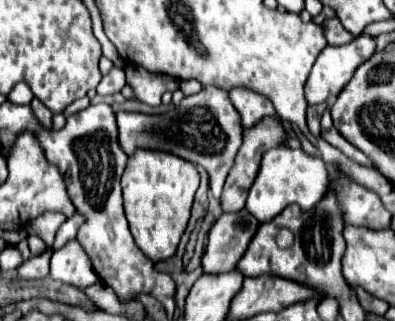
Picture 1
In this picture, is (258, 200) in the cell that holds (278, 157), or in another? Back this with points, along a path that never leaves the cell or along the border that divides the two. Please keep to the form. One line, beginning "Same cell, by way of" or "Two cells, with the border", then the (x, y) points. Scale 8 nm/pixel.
Same cell, by way of (258, 202)

